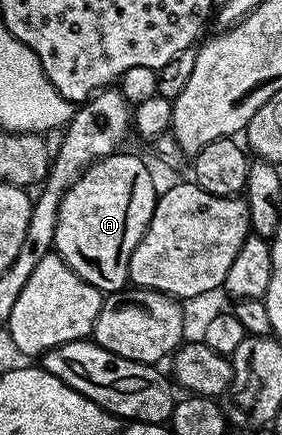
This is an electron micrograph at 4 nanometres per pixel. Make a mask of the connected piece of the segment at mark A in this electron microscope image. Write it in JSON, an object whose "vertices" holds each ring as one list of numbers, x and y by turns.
{"vertices":[[124,152,101,158,87,167,79,176,79,180,75,180,75,184,71,184,71,188,63,196,55,224,53,250,83,281,94,286,96,290,110,295,126,289,131,252,135,252,155,212,158,197,159,186,153,183,153,174,145,167,143,159]]}

